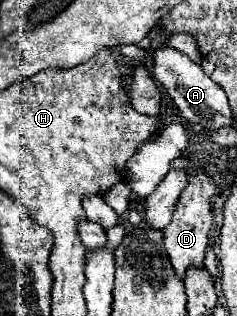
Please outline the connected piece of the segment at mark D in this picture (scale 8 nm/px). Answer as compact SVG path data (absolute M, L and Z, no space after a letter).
M195 171L191 175L189 185L183 189L177 201L177 209L173 213L173 223L169 223L163 233L165 233L165 251L169 255L169 261L177 273L177 277L183 279L185 271L189 267L203 267L207 243L209 243L209 229L211 229L211 195L215 191L215 185L211 183L209 175L205 171Z

